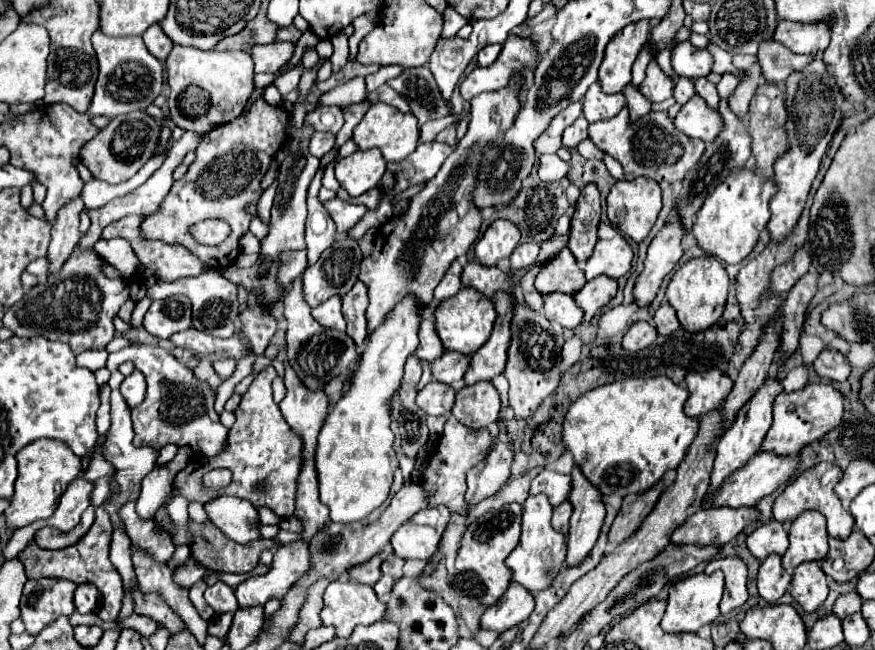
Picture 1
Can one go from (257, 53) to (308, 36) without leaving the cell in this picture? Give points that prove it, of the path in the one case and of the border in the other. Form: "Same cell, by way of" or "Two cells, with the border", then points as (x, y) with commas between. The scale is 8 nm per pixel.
Two cells, with the border (280, 71), (280, 68), (283, 65), (286, 65), (286, 63), (288, 63), (290, 59), (292, 59), (296, 47), (296, 42)

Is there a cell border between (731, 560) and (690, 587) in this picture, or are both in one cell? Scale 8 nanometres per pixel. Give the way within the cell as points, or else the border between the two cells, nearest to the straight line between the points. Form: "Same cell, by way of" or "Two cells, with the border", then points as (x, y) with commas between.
Two cells, with the border (705, 572), (707, 574), (712, 574), (713, 572), (720, 570), (724, 574), (725, 589), (723, 592), (722, 600), (719, 604), (721, 614)

